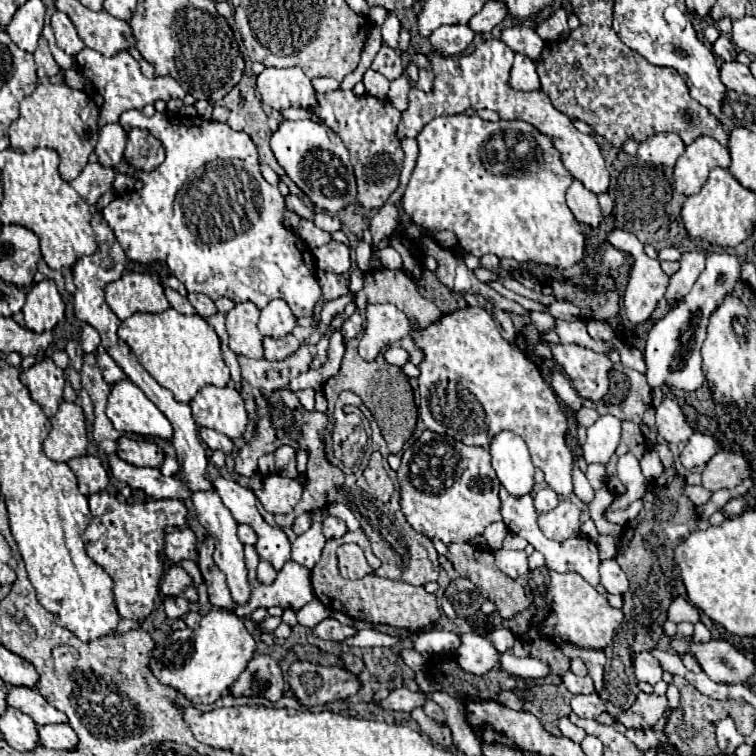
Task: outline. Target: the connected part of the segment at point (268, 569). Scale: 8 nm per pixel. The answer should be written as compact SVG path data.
M260 562L258 564L258 580L264 584L264 580L276 580L276 576L278 576L278 572L276 570L272 570L272 564L270 562Z

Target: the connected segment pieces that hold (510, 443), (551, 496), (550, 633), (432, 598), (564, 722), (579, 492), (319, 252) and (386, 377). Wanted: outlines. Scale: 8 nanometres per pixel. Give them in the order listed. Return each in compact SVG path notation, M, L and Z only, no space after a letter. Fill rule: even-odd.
M502 430L490 444L492 468L498 474L498 480L512 496L522 496L532 492L534 486L534 464L528 454L526 442L510 432Z
M540 488L538 492L534 492L534 506L538 512L552 510L556 504L558 504L558 494L552 488Z
M550 570L550 588L548 588L548 602L552 604L552 614L544 620L544 628L542 632L548 638L556 638L556 640L570 640L578 646L584 648L606 648L612 638L616 628L620 626L624 612L622 610L614 610L606 596L602 596L600 592L596 592L594 586L590 586L580 574L568 572L568 574L558 574Z
M348 532L342 540L328 540L322 552L320 562L312 570L312 588L316 598L328 606L328 610L348 614L352 620L364 620L372 624L390 624L396 628L406 628L406 630L420 630L428 624L438 622L440 618L440 608L436 594L428 594L422 586L412 586L408 582L400 580L386 580L386 578L376 578L376 576L364 576L360 580L348 580L340 576L338 570L338 558L336 558L336 548L344 542L356 542L356 544L370 544L368 536L360 532Z
M558 718L558 720L556 720L556 726L558 726L558 730L560 730L566 738L574 740L576 744L580 744L580 742L584 740L584 736L586 736L586 732L584 732L582 728L574 726L568 718Z
M574 458L572 480L574 480L574 494L576 494L580 500L584 500L584 502L590 502L590 500L594 498L594 490L592 490L592 486L588 484L588 480L586 480L584 472L580 470L580 466L578 466L578 458Z
M332 240L320 248L316 248L314 252L314 260L316 260L316 266L324 272L334 272L334 274L346 274L352 266L352 260L350 260L350 250Z
M362 330L354 340L350 340L346 344L346 354L344 354L340 372L336 376L332 376L324 384L324 396L326 396L328 402L326 415L329 415L330 420L324 432L324 440L325 442L330 441L331 431L334 428L333 412L336 400L338 400L338 394L344 392L344 390L352 390L352 392L356 392L362 398L366 408L376 418L376 422L378 422L378 426L382 430L382 436L384 436L384 440L388 444L388 450L392 454L398 454L398 452L402 452L402 446L408 442L408 438L412 436L412 432L416 428L418 410L416 410L416 404L414 404L414 392L412 392L408 376L402 372L402 368L388 364L382 354L374 362L364 362L360 358L356 346L358 346L363 333L364 331Z

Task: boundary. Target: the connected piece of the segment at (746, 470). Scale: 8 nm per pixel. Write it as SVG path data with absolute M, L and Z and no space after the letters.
M718 452L702 472L702 486L710 492L720 488L736 488L742 480L750 478L750 466L738 452Z

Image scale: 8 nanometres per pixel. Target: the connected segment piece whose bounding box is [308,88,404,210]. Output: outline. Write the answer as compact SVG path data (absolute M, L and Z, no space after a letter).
M334 90L334 92L318 92L316 106L308 106L310 112L314 112L320 120L324 120L346 144L356 184L358 184L358 202L372 210L382 208L390 194L400 184L400 172L404 162L404 152L400 148L400 140L396 136L396 126L400 122L398 111L387 99L372 98L370 94L356 96L352 90Z

